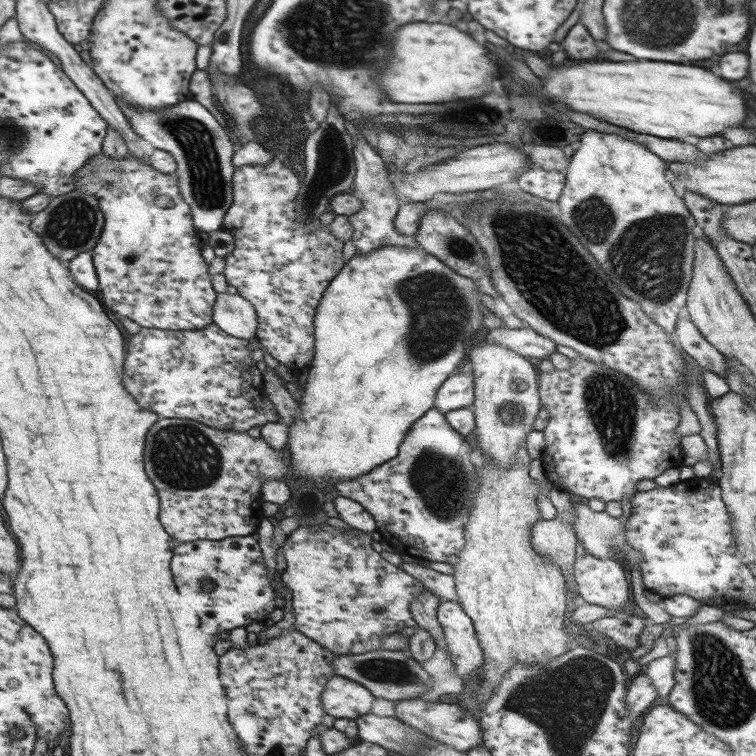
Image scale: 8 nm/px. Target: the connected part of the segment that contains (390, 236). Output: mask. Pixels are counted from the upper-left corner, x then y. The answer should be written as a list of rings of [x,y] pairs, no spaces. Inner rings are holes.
[[[364,138],[352,140],[354,145],[355,179],[353,180],[352,191],[364,202],[361,210],[349,215],[349,221],[355,230],[352,233],[352,242],[357,247],[357,253],[366,254],[374,249],[388,246],[408,247],[411,249],[420,248],[415,236],[404,237],[397,230],[396,220],[398,209],[402,200],[394,195],[393,184],[390,182],[389,171],[386,165],[380,160],[377,150],[370,146]]]

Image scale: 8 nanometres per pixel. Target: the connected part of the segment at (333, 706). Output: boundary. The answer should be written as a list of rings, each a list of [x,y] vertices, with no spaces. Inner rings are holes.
[[[334,676],[323,690],[323,705],[334,719],[356,720],[370,713],[376,696],[353,679]]]

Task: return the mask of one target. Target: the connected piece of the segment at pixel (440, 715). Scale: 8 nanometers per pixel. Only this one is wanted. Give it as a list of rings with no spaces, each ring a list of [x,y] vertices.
[[[421,698],[398,701],[395,706],[396,719],[411,726],[417,731],[423,732],[426,736],[438,740],[447,746],[466,753],[471,748],[483,744],[483,732],[479,720],[466,709],[454,703],[442,703],[435,700]]]

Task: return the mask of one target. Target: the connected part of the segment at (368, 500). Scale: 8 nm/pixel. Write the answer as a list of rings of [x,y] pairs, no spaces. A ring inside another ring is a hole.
[[[432,408],[414,426],[414,434],[406,438],[406,446],[402,446],[402,454],[398,453],[394,462],[334,485],[340,496],[361,503],[373,515],[377,521],[376,538],[387,540],[395,552],[448,563],[467,544],[466,524],[481,486],[476,466],[470,462],[470,452],[470,444],[453,429],[446,414]]]

